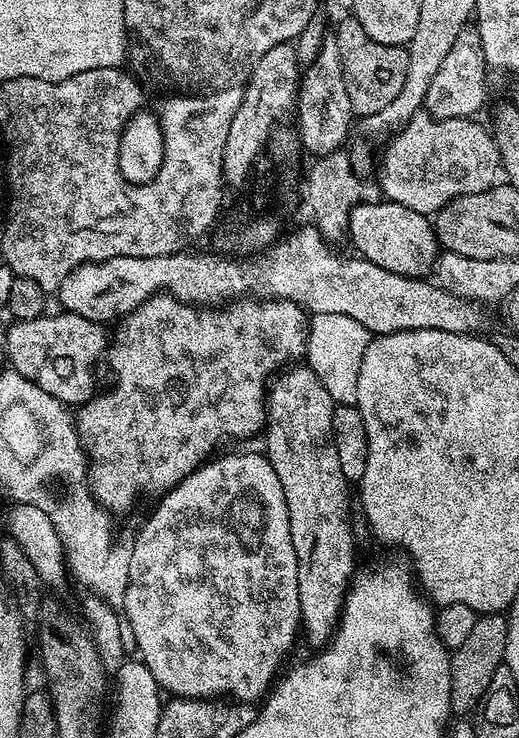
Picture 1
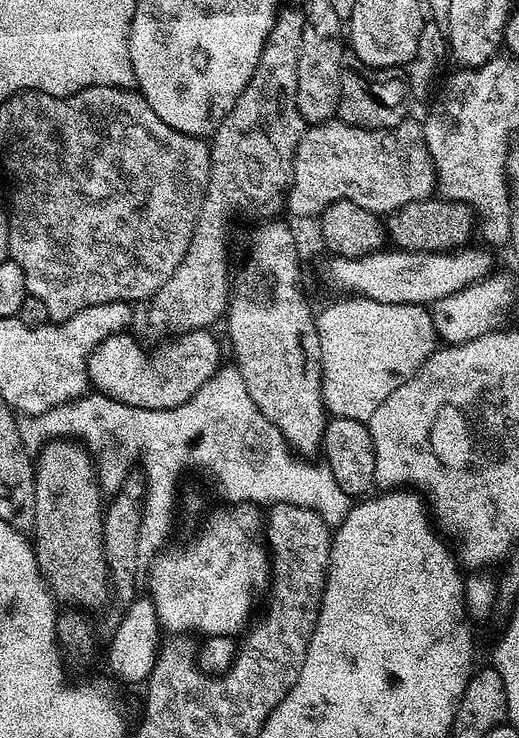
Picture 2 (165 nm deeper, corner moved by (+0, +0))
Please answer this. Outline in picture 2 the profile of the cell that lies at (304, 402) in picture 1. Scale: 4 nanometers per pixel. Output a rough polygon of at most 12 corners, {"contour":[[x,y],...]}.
{"contour":[[283,219],[248,236],[226,323],[254,406],[321,451],[317,313]]}

